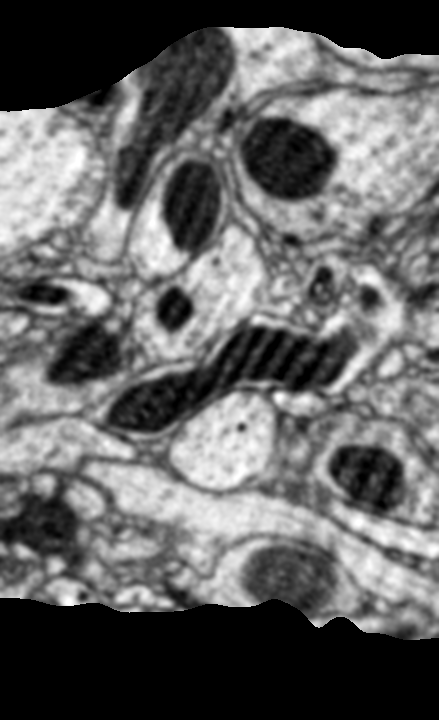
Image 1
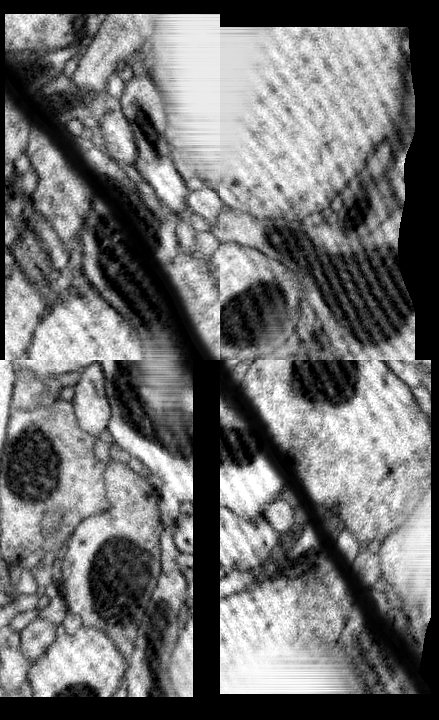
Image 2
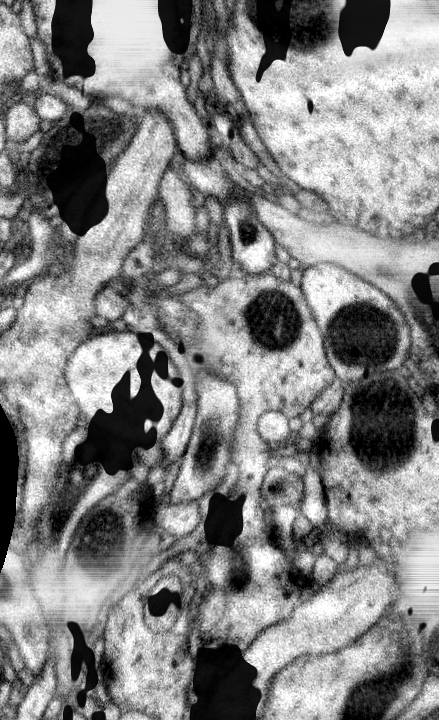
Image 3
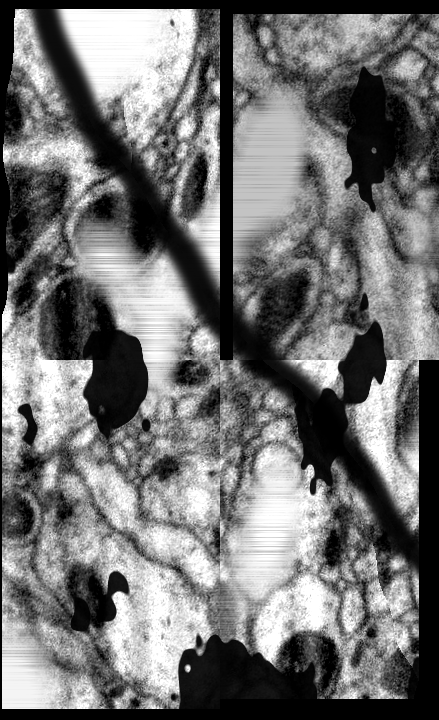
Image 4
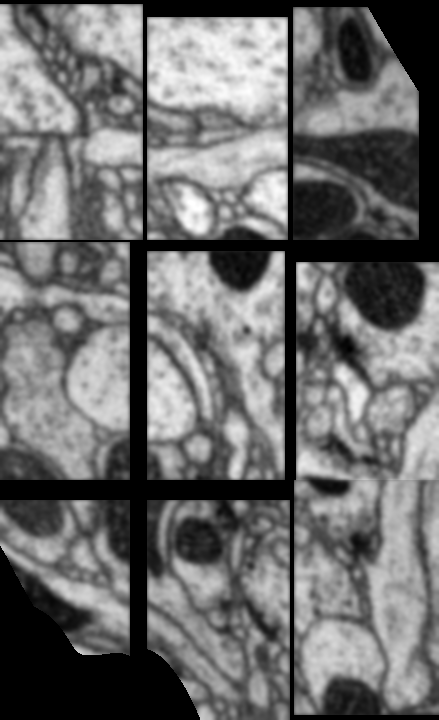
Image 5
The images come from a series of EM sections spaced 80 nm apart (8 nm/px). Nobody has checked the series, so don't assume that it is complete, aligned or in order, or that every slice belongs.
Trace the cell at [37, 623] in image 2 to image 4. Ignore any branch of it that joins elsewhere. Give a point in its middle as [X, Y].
[353, 614]

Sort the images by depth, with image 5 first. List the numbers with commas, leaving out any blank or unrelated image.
5, 3, 4, 1, 2

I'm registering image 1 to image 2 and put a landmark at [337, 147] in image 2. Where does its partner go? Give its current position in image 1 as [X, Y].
[29, 120]

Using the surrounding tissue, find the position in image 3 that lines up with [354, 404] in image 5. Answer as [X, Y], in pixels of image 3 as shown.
[306, 504]

